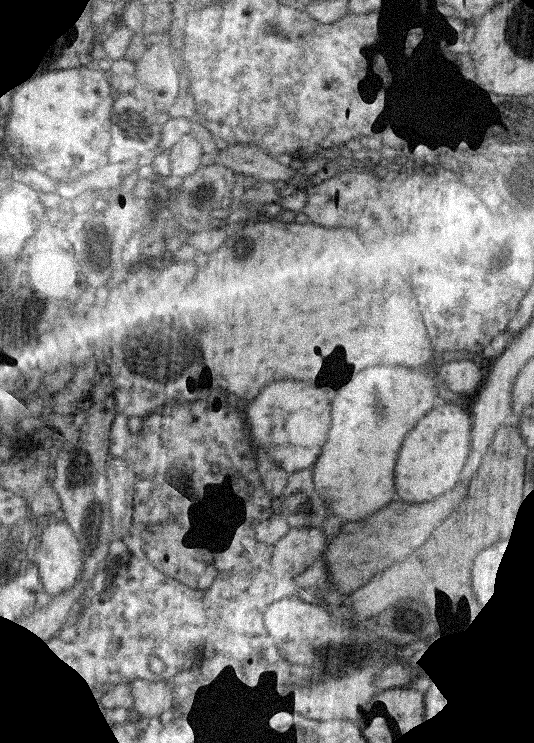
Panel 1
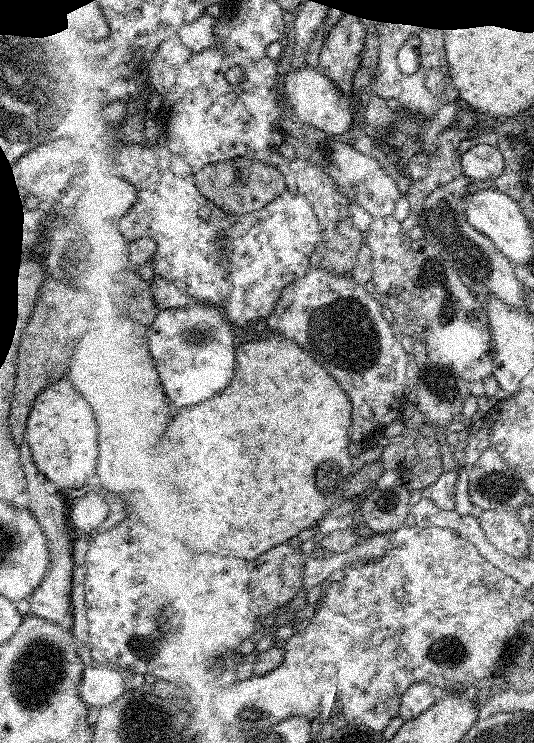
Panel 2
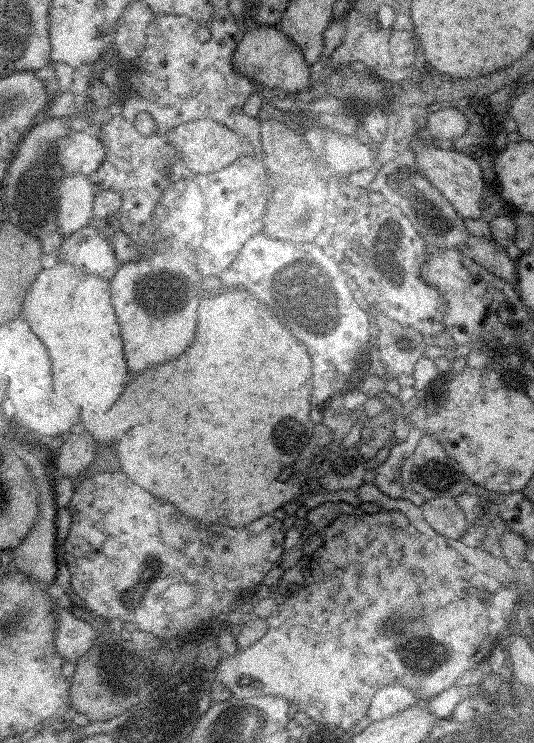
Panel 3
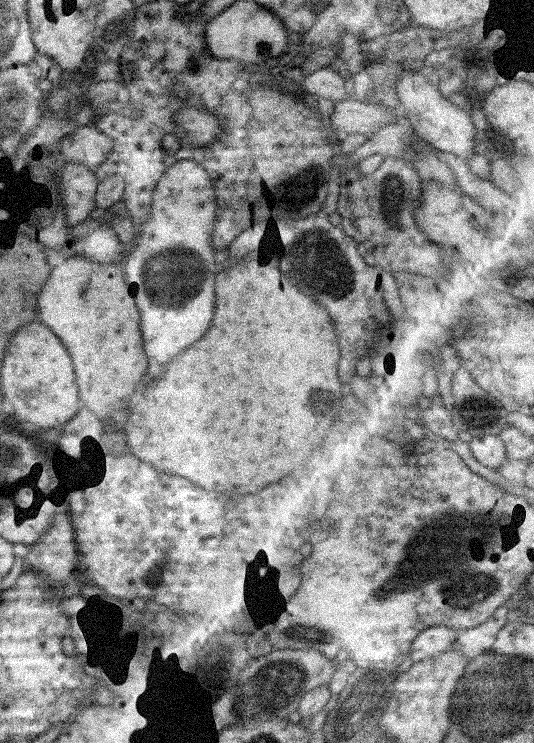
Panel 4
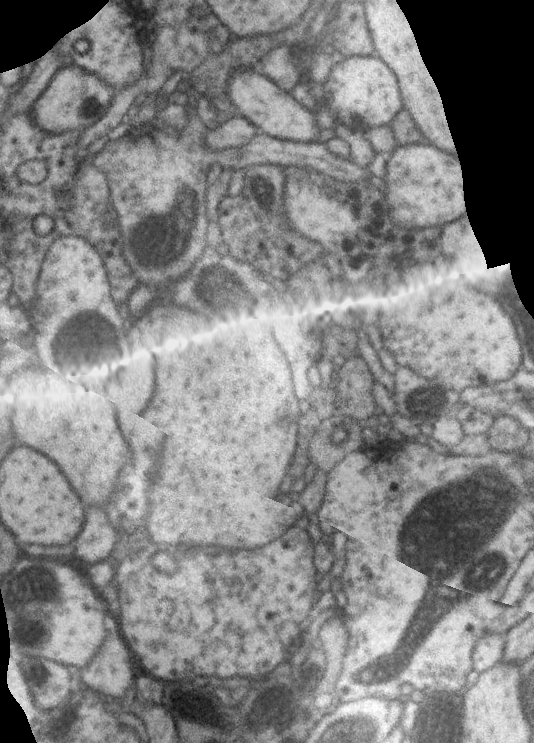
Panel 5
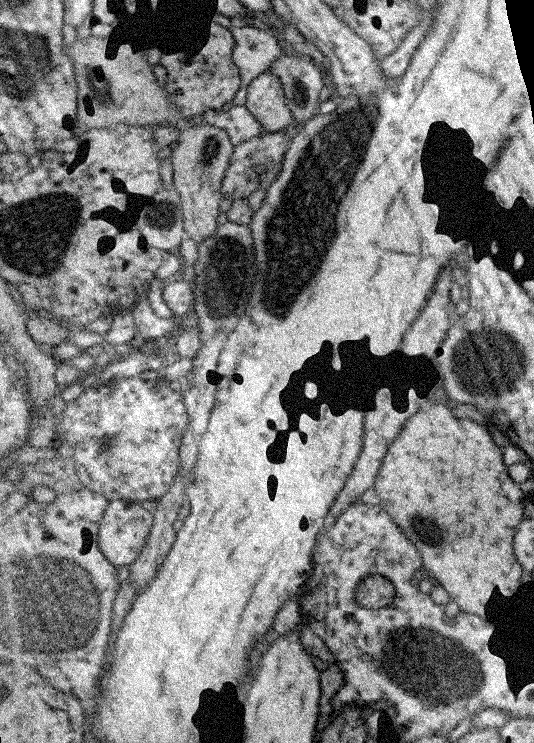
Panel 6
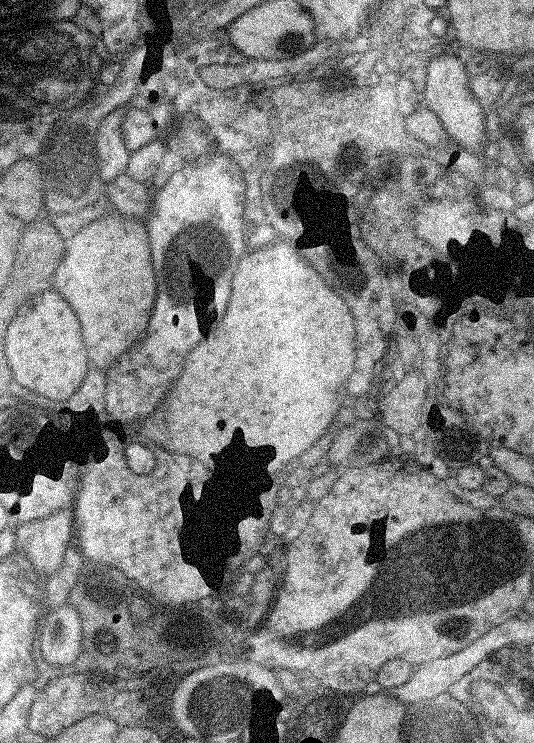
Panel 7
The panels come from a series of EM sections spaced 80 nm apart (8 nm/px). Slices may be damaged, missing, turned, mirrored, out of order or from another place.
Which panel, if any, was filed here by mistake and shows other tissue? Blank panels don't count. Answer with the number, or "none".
6

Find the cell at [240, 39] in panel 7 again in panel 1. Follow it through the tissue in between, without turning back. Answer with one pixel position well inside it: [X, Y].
[59, 558]

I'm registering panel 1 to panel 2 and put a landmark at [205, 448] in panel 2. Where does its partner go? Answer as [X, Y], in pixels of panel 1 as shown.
[335, 338]

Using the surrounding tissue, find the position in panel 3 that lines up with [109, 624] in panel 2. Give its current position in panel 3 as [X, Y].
[89, 572]

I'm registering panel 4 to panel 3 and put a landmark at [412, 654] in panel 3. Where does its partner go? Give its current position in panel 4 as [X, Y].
[447, 585]

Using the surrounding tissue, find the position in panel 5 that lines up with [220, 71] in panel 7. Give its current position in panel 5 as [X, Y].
[34, 165]

